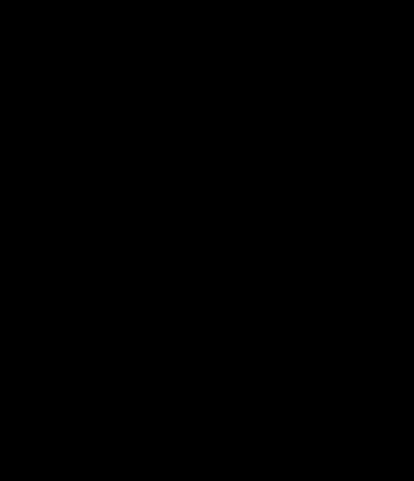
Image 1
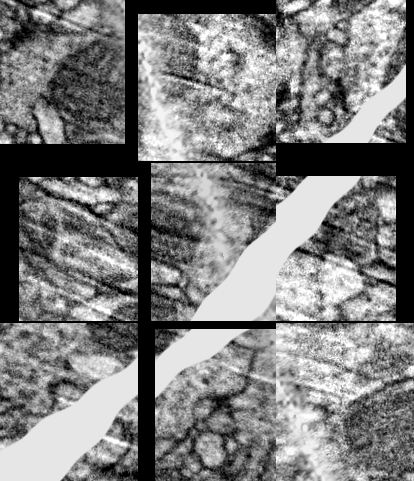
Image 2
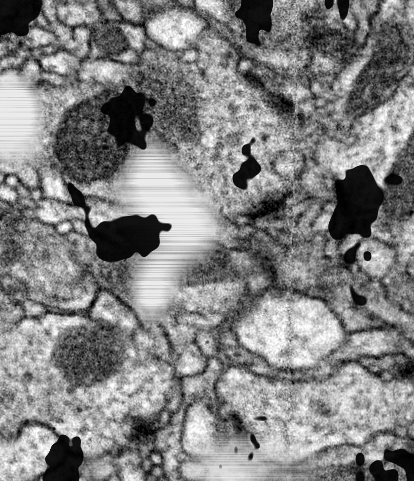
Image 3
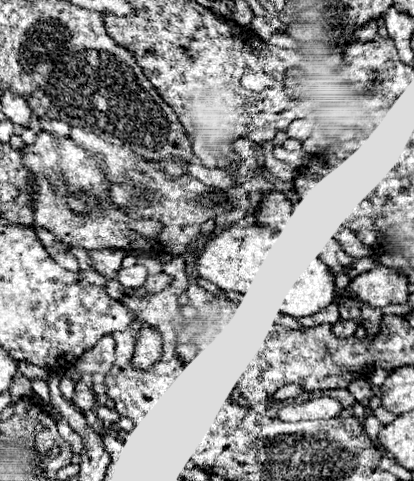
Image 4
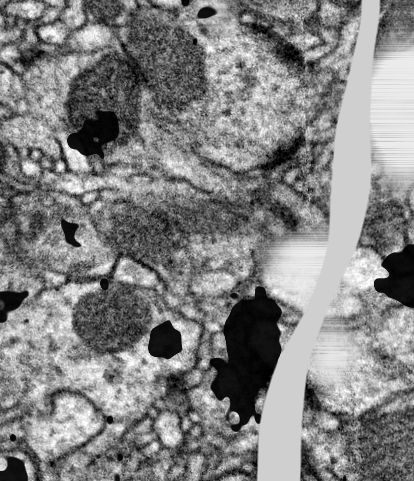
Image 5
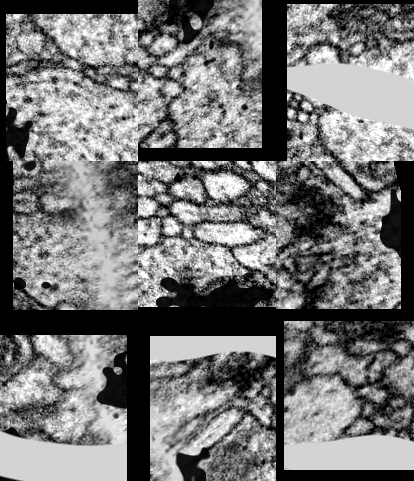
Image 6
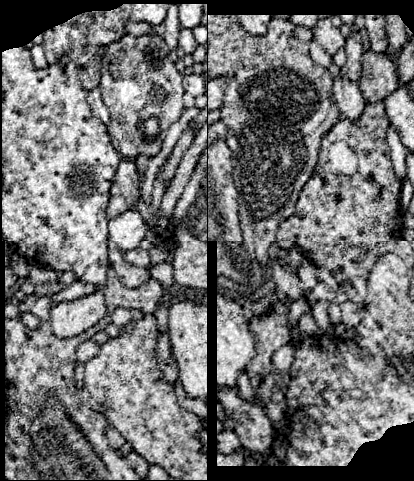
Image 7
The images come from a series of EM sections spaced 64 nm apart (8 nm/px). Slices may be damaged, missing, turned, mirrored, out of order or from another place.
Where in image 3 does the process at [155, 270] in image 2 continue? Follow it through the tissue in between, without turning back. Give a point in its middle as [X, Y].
[108, 311]

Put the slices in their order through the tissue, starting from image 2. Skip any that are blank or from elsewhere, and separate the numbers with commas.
2, 5, 3, 7, 4, 6

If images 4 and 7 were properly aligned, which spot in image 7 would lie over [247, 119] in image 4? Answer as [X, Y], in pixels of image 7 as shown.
[333, 258]

